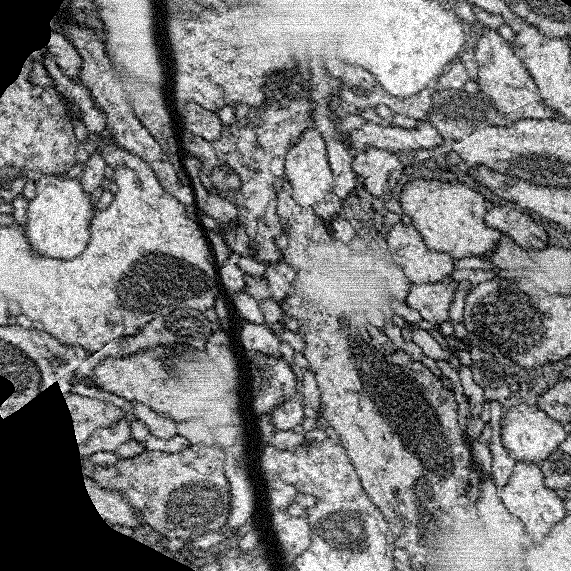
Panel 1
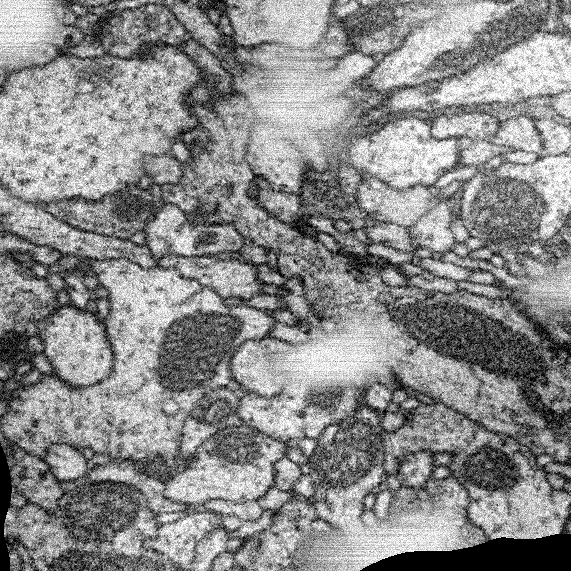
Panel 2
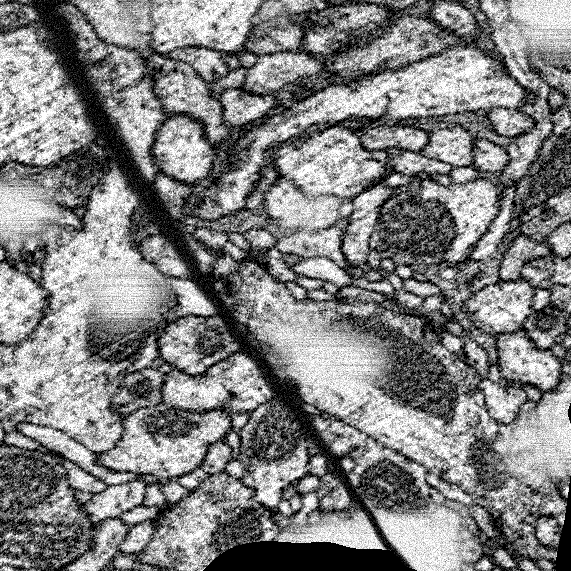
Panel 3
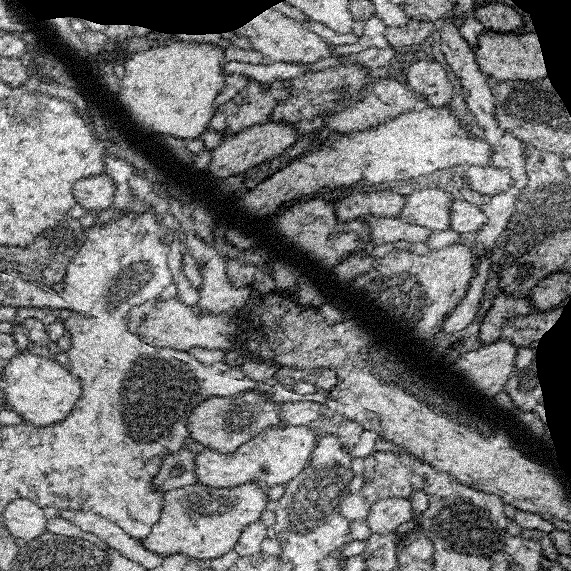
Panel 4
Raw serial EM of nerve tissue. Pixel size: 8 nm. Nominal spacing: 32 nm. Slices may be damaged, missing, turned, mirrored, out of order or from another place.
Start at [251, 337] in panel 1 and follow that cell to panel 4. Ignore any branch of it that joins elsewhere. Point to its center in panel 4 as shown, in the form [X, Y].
[294, 414]

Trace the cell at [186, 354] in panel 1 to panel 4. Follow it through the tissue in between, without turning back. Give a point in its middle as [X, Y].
[196, 520]

